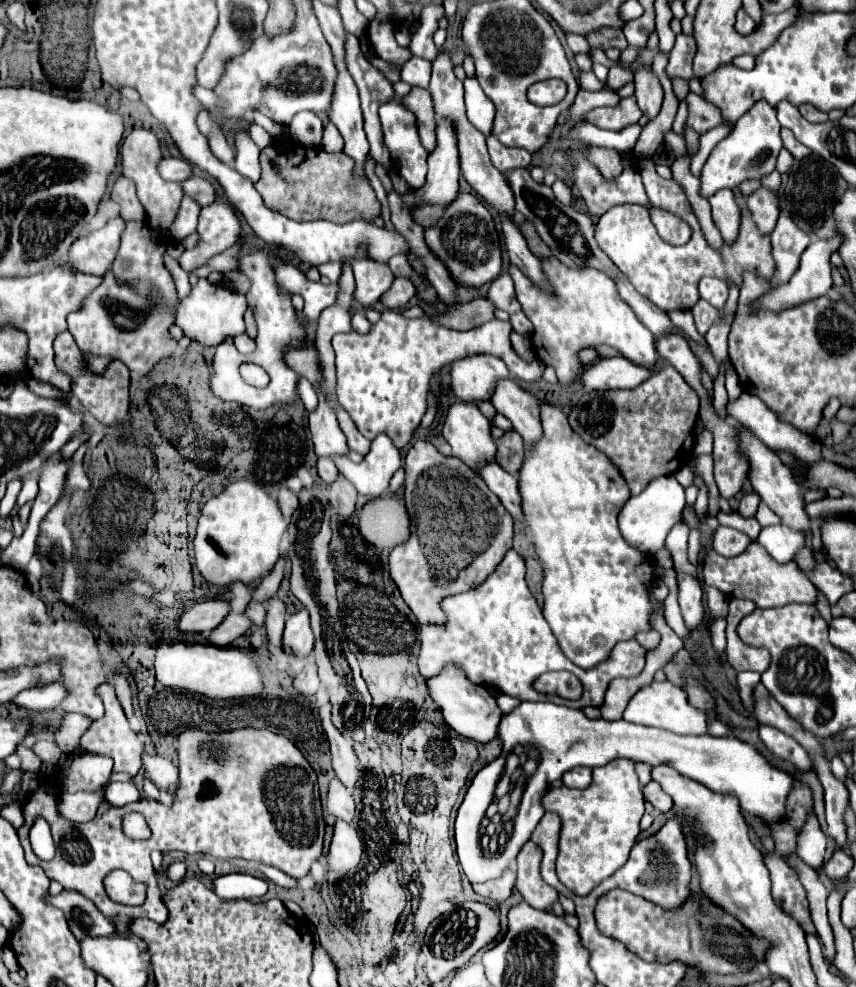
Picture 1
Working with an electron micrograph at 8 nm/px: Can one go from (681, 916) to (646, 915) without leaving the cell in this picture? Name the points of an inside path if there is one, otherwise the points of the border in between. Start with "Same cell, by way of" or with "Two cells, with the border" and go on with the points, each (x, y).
Same cell, by way of (662, 922)

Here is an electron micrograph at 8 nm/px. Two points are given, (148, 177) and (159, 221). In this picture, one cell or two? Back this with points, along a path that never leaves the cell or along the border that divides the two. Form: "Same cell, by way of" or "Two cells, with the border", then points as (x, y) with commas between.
Same cell, by way of (144, 199)

